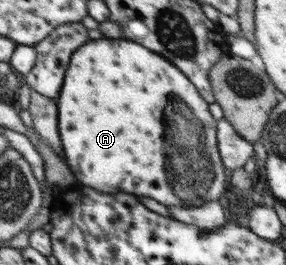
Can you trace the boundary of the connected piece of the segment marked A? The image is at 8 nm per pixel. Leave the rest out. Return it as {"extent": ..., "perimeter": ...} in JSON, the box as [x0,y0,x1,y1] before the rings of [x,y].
{"extent":[57,38,231,206],"perimeter":[[[99,38],[83,44],[77,48],[71,56],[69,70],[65,74],[65,84],[61,90],[61,96],[57,100],[59,106],[59,134],[63,140],[63,152],[67,158],[69,168],[73,170],[75,178],[83,182],[89,188],[99,188],[101,192],[127,192],[127,194],[137,194],[137,196],[147,196],[153,198],[165,206],[199,206],[207,201],[218,201],[229,188],[231,188],[230,172],[223,166],[220,152],[218,151],[217,125],[212,118],[209,104],[199,94],[197,88],[175,68],[169,64],[163,56],[143,48],[141,44],[135,44],[131,40],[111,40],[111,38]]]}

